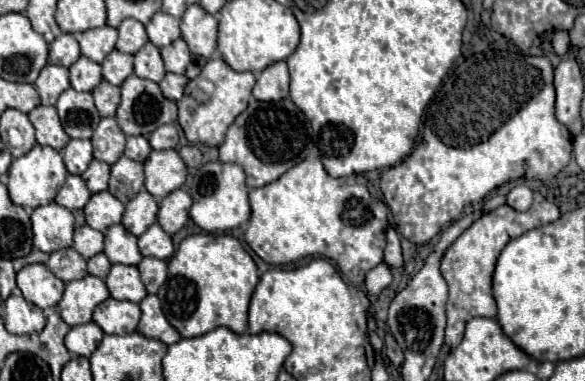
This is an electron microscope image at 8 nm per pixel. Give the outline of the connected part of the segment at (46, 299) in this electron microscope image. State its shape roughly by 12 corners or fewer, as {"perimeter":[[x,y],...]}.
{"perimeter":[[44,264],[16,274],[24,298],[38,308],[56,306],[64,282]]}

